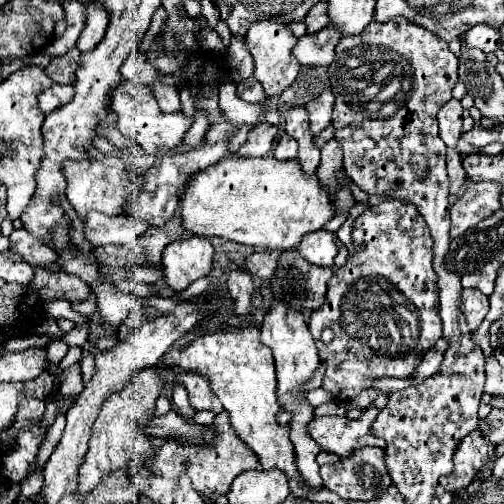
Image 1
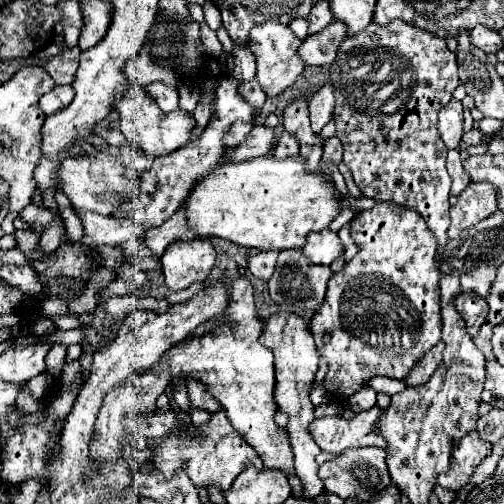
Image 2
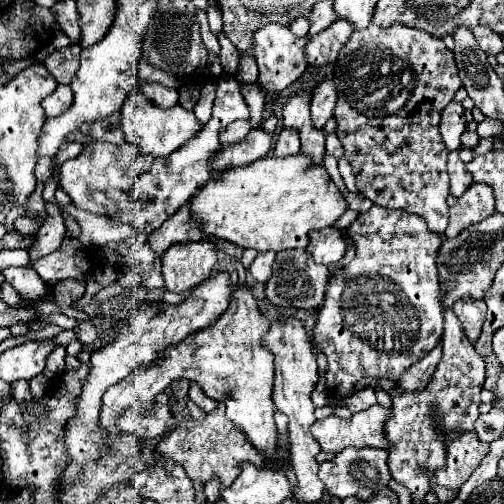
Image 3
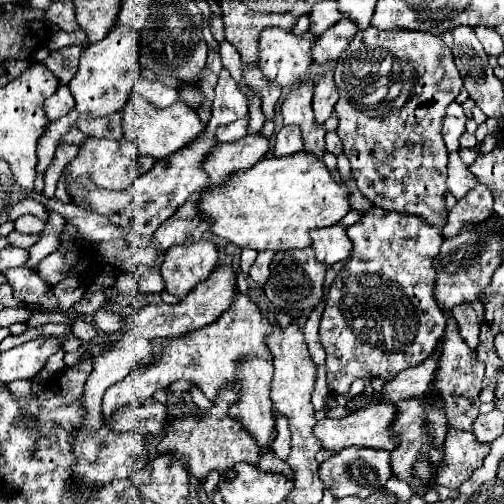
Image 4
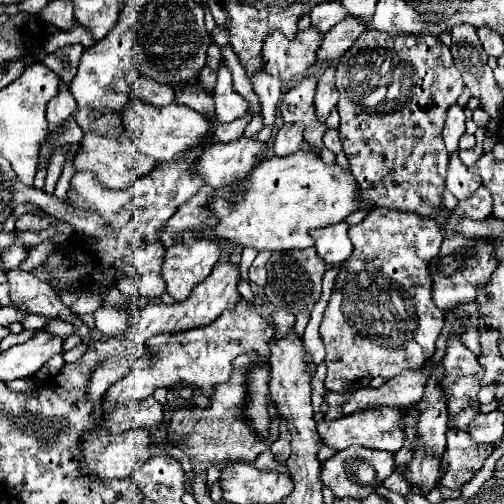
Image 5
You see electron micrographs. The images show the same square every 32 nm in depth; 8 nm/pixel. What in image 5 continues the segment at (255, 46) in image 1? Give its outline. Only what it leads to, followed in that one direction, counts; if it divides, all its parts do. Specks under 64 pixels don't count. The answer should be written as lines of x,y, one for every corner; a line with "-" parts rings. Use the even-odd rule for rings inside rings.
310,26
298,31
294,40
286,40
280,32
266,36
264,42
264,72
280,76
282,84
290,84
306,74
316,62
316,52
324,34

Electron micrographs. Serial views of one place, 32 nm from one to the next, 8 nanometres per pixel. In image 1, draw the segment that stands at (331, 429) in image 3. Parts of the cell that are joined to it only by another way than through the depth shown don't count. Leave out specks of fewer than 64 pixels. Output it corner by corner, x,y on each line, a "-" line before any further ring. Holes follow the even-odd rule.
368,408
356,420
348,420
344,416
320,416
308,424
308,432
322,450
338,456
346,456
362,446
386,448
386,442
370,430
378,412
378,408

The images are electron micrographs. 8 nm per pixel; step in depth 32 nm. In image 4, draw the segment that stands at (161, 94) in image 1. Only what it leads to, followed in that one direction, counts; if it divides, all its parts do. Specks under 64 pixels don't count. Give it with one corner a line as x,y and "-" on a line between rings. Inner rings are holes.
140,78
134,86
134,92
144,96
154,106
172,106
176,102
176,88
170,88
158,80

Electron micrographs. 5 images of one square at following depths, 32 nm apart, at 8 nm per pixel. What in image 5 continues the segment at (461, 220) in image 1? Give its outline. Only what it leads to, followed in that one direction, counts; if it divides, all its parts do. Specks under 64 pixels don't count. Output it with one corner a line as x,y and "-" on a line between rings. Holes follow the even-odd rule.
482,186
476,196
458,202
456,214
460,216
472,216
472,220
484,220
484,216
492,214
492,198
488,196
488,190

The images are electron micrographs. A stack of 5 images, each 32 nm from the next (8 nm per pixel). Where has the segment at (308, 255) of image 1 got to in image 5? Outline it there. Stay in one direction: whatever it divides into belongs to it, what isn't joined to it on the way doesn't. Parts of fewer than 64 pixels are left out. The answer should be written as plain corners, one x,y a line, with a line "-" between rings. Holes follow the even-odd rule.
346,222
320,228
320,230
312,232
312,238
316,242
314,246
316,246
318,254
324,258
326,264
342,264
354,250
354,246
348,238

